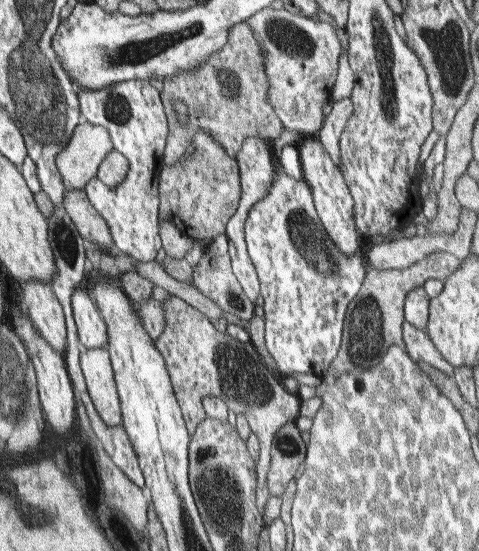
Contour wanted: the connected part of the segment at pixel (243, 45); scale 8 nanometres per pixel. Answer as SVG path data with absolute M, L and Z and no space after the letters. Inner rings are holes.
M242 22L233 25L228 30L228 39L225 41L224 47L217 49L216 53L212 53L210 57L205 57L204 61L200 62L200 67L196 72L178 72L173 76L165 77L164 88L159 93L169 127L165 149L163 150L162 161L164 166L172 165L180 156L183 156L197 132L200 131L207 131L230 157L237 155L244 140L248 137L258 136L265 140L280 137L284 126L268 99L268 77L264 71L263 57L264 54L256 41L252 28L246 22ZM175 101L179 101L180 105L186 107L187 124L179 120Z

